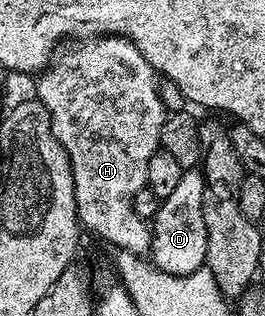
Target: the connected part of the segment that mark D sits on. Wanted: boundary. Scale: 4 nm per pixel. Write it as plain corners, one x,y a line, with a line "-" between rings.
198,168
184,169
173,195
162,198
153,219
150,262
162,272
187,276
207,264
207,236
203,218
203,174

